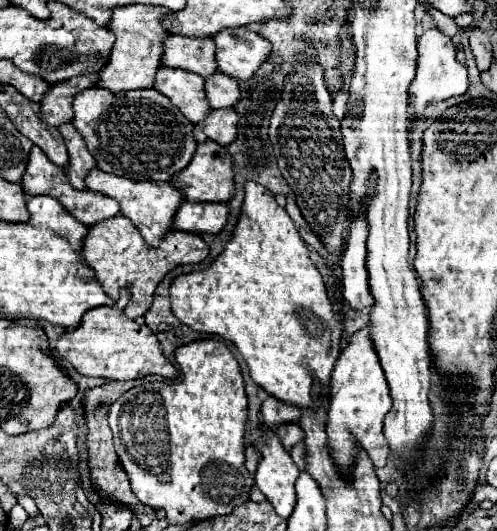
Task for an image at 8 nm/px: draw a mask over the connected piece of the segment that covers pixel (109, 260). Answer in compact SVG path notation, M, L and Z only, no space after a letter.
M124 215L96 223L94 227L90 227L88 239L84 239L84 257L96 271L96 277L104 287L106 295L118 301L118 291L122 287L130 289L132 299L124 311L128 319L138 319L150 309L154 291L168 271L172 271L178 265L202 263L208 253L210 247L204 243L204 239L198 233L186 231L170 231L160 247L148 247L140 231Z

